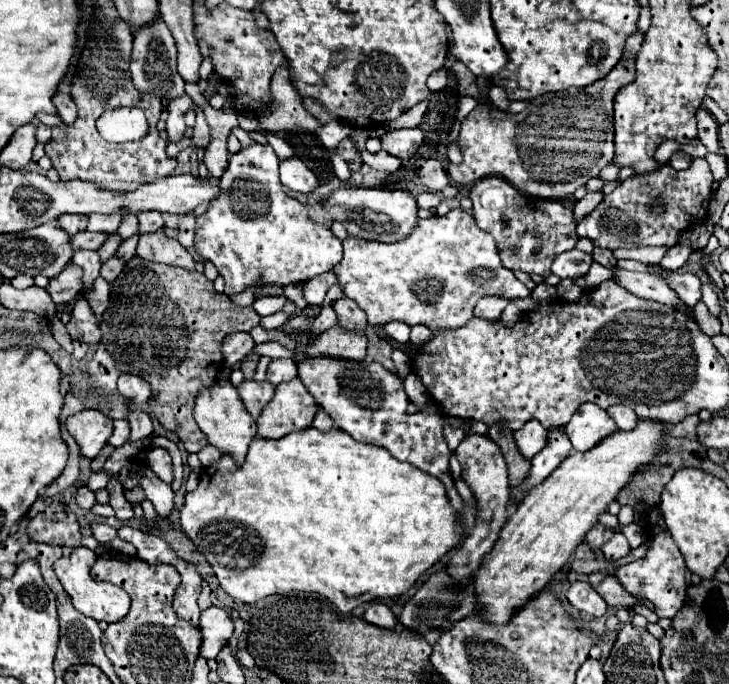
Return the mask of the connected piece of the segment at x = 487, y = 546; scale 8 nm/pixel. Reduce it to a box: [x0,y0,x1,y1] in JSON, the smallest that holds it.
[449,433,509,585]

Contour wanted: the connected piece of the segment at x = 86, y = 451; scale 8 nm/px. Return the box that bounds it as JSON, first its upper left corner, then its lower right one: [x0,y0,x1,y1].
[67,409,113,459]

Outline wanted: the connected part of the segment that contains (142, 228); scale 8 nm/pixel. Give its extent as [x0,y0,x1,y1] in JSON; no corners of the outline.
[139,211,163,233]

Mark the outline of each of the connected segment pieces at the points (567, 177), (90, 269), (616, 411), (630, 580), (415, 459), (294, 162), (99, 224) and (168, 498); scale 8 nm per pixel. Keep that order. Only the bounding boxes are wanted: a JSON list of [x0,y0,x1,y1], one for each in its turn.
[[447,33,643,199],[71,251,101,291],[607,405,637,431],[615,509,685,617],[297,355,465,515],[281,157,317,193],[89,211,127,233],[141,467,173,517]]

